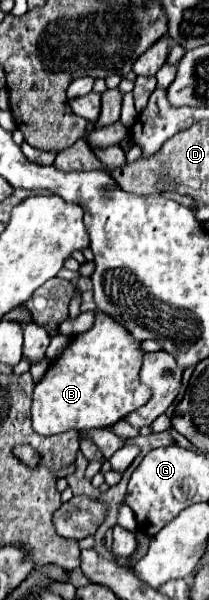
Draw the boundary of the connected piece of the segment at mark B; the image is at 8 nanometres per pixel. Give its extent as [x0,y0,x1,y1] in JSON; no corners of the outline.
[32,311,150,435]

